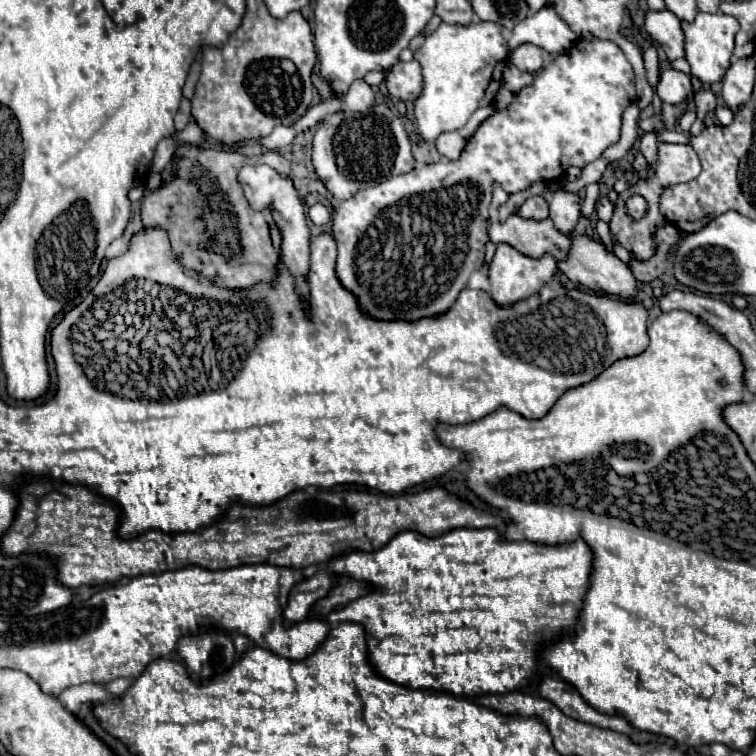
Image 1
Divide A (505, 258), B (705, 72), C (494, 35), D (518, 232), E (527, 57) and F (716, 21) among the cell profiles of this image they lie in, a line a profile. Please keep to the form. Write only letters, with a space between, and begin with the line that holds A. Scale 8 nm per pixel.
A
B F
C
D
E

